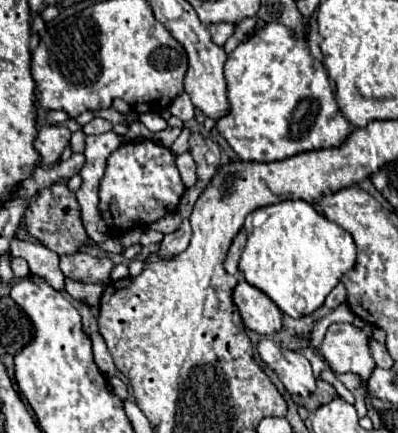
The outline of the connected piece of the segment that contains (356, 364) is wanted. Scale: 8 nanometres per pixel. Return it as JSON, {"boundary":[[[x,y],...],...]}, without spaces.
{"boundary":[[[332,323],[322,339],[322,343],[314,349],[314,353],[322,359],[326,359],[328,367],[334,373],[358,373],[364,381],[366,377],[372,373],[372,369],[376,367],[372,355],[368,355],[368,339],[372,339],[372,325],[368,325],[366,329],[356,329],[352,323]]]}

